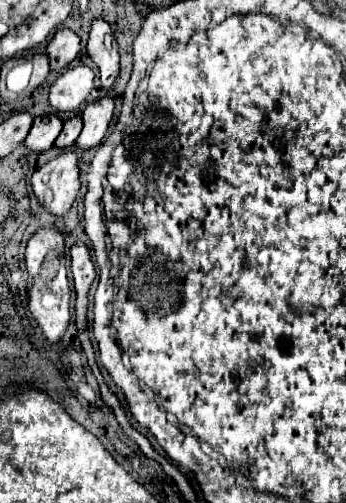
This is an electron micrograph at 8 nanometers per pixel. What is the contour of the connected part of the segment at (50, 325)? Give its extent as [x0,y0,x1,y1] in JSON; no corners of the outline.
[26,228,70,342]

